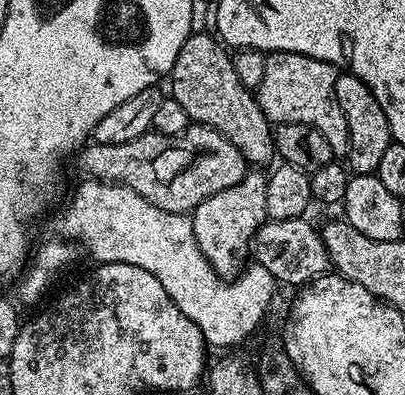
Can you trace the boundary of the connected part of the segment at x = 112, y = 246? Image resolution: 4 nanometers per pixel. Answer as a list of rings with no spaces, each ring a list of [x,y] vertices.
[[[86,178],[74,190],[74,199],[70,202],[70,207],[66,210],[66,215],[62,218],[62,226],[74,238],[79,238],[86,245],[86,250],[95,259],[95,263],[103,262],[123,262],[124,264],[136,264],[136,268],[144,268],[144,272],[152,272],[152,276],[156,276],[156,280],[160,280],[160,284],[164,284],[164,292],[168,292],[168,296],[176,304],[176,308],[180,308],[180,312],[184,312],[184,316],[188,316],[188,320],[192,320],[192,324],[196,324],[196,328],[200,330],[204,336],[207,347],[214,346],[230,346],[226,348],[234,348],[237,342],[242,342],[258,325],[262,322],[262,317],[266,314],[266,309],[270,306],[270,301],[274,298],[274,289],[276,283],[274,277],[269,274],[265,268],[257,264],[250,264],[243,269],[242,273],[237,275],[233,280],[227,280],[218,275],[217,272],[210,267],[210,262],[204,256],[204,252],[200,252],[200,248],[196,244],[196,236],[194,229],[190,223],[190,218],[186,214],[173,214],[172,212],[164,212],[164,208],[156,208],[156,204],[148,204],[148,200],[144,200],[144,196],[140,196],[140,192],[132,192],[130,186],[118,186],[114,182],[99,182],[97,178]]]

